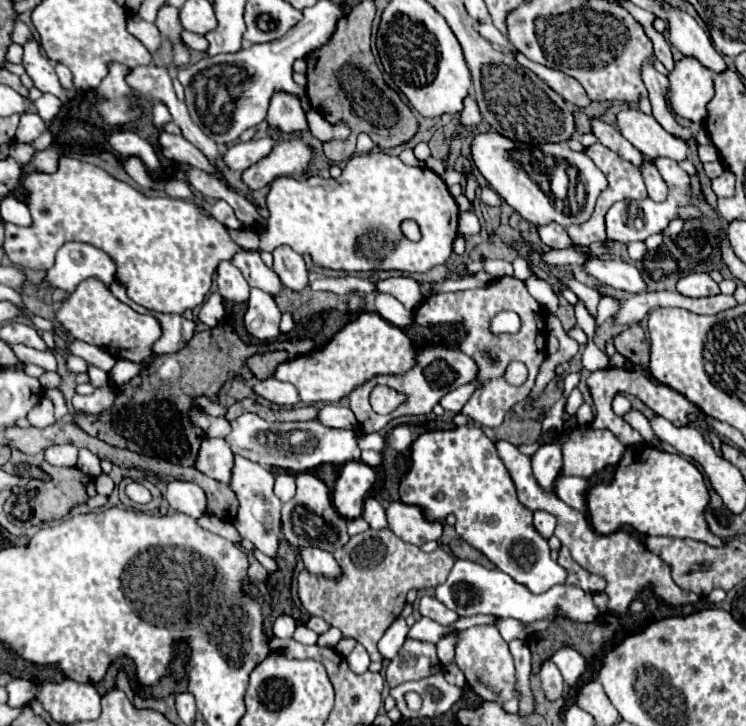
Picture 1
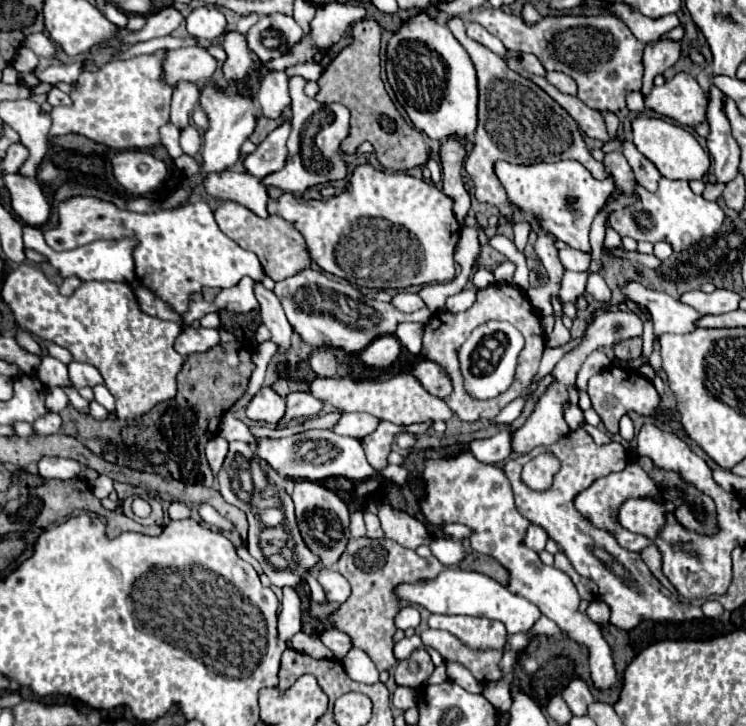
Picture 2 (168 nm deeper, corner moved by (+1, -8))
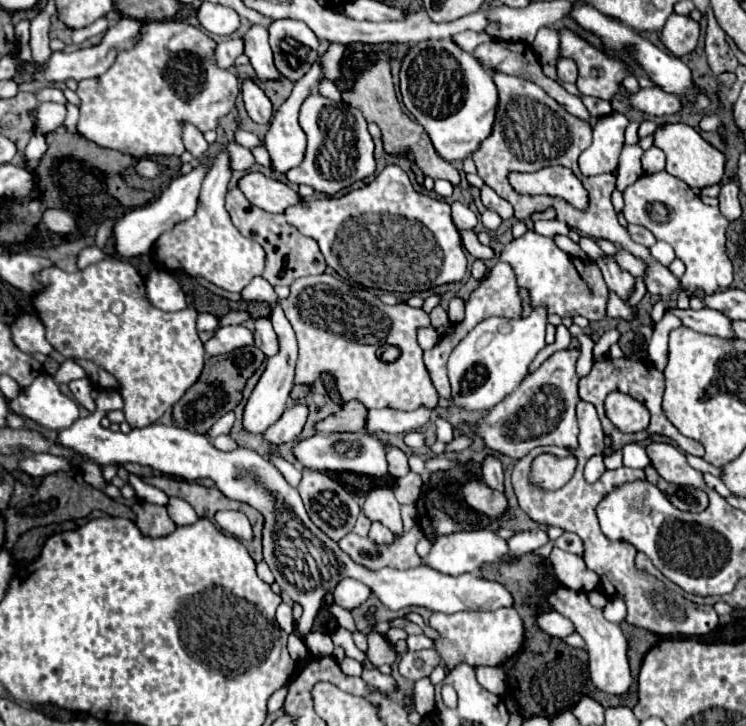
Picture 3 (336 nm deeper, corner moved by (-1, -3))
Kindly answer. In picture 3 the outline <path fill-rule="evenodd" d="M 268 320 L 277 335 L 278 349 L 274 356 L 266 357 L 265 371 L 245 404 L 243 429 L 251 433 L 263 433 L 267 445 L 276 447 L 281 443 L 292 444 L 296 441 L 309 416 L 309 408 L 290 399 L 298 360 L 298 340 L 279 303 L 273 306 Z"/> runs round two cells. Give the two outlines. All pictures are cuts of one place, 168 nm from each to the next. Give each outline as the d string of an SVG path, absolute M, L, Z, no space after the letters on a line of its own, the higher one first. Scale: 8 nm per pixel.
M279 303L273 306L268 320L271 321L272 328L277 335L278 349L274 356L266 357L265 371L261 374L257 386L251 392L244 407L243 429L251 433L264 434L269 426L272 426L281 418L289 402L291 402L290 390L294 386L298 360L298 340Z
M289 402L281 418L264 433L267 445L276 447L281 443L292 444L296 441L309 416L306 404Z

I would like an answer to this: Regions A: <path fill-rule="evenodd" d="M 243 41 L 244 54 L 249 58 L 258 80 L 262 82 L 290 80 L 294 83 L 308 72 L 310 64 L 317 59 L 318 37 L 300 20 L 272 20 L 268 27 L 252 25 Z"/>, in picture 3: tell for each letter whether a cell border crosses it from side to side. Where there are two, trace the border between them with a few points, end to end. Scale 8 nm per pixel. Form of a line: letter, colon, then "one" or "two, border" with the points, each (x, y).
A: two, border (266, 27), (265, 32), (268, 35), (268, 44), (274, 66), (286, 79)

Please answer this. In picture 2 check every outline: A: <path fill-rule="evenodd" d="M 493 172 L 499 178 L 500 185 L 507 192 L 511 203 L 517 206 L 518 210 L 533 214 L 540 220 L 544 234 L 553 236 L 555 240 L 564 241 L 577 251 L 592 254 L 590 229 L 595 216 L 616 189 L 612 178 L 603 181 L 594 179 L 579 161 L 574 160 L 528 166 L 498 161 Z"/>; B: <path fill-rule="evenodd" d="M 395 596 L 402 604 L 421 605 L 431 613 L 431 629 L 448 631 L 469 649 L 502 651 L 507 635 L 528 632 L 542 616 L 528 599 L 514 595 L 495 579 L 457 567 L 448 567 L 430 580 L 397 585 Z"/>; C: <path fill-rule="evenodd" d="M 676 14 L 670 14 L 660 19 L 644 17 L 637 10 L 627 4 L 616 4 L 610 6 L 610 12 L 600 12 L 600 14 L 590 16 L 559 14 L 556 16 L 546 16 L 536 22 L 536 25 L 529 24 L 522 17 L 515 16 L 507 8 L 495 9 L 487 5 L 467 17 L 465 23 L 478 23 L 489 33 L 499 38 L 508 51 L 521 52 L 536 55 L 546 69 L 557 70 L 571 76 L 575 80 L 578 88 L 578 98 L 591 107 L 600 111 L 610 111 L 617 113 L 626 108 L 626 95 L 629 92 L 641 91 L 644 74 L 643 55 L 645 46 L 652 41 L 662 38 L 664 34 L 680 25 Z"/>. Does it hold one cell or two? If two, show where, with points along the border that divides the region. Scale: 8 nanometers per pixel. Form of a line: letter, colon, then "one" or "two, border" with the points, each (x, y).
A: one
B: two, border (431, 614), (486, 616), (499, 620), (508, 633)
C: two, border (609, 13), (618, 16), (628, 29), (645, 45)

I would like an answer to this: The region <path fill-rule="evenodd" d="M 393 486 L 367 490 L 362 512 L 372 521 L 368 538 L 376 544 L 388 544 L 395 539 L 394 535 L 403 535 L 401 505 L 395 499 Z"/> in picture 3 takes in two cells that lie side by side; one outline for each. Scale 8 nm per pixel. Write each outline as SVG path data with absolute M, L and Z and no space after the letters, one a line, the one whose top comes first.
M393 486L389 488L377 488L377 490L367 490L362 512L371 521L379 521L384 524L393 535L403 535L403 520L401 520L401 505L395 499Z
M372 521L370 524L368 538L376 544L388 544L395 539L393 532L381 524L379 521Z

